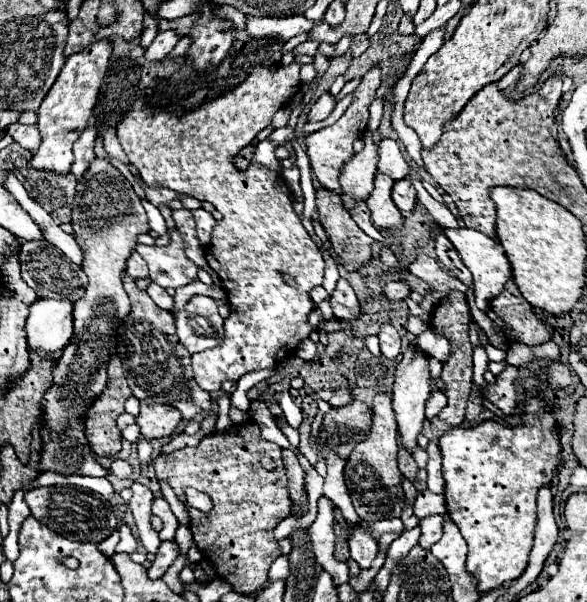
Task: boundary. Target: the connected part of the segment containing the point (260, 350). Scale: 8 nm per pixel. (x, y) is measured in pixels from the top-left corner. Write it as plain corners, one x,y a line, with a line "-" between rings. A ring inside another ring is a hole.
291,63
287,67
281,67
281,65
271,65
271,67
257,67
253,69
253,73
241,83
237,85
233,91
213,99
207,107
199,107
199,111
191,111
191,115
183,115
183,117
177,117
177,115
171,115
167,111
149,111
149,107
143,107
143,103
135,103
135,107
127,113
127,119
123,119
117,127
117,137
119,137
119,143
125,151
125,155
129,157
131,165
135,165
139,169
139,175
143,177
143,181
147,181
149,185
163,185
163,187
169,187
169,189
175,189
179,193
187,193
195,199
201,199
201,201
209,201
215,205
215,209
219,209
223,213
223,219
217,221
215,229
213,229
213,235
211,235
211,245
207,247
205,251
205,257
207,257
207,263
209,267
221,277
223,281
223,289
227,291
227,299
229,299
229,305
231,305
231,315
225,319
225,341
215,347
215,349
207,349
207,351
201,351
201,353
195,353
191,359
193,359
193,377
197,381
197,385
209,393
215,393
221,389
221,383
231,379
231,381
239,381
245,373
251,373
251,371
259,371
259,369
273,369
277,367
285,357
289,357
291,353
295,353
297,345
309,337
309,333
313,331
313,327
307,323
309,319
309,313
311,313
311,297
309,297
309,291
315,287
315,285
321,285
323,283
323,269
325,269
325,261
323,261
323,255
319,251
319,247
313,243
313,239
309,237
309,233
305,231
305,227
301,225
301,219
297,217
297,213
293,211
293,193
289,191
287,183
281,179
279,173
275,173
267,167
251,163
245,171
237,171
235,169
235,163
233,163
233,157
239,153
239,149
243,149
245,145
249,145
255,135
265,129
271,121
271,117
277,113
277,109
281,109
283,105
287,105
291,101
291,97
299,91
301,87
301,81
299,81
299,69
301,65
299,63
-
281,273
293,273
295,281
299,283
299,287
287,287
285,281
281,279

